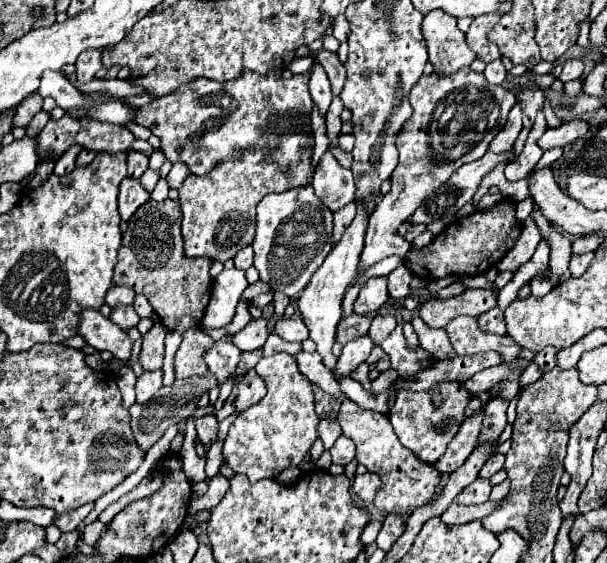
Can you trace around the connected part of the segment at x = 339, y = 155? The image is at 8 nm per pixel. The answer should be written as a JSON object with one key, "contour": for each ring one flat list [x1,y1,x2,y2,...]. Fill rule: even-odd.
{"contour":[[337,138,333,139,329,145,332,154,341,166,351,167,353,161,352,154,350,152,342,151,339,146,335,146,335,142,338,142]]}

